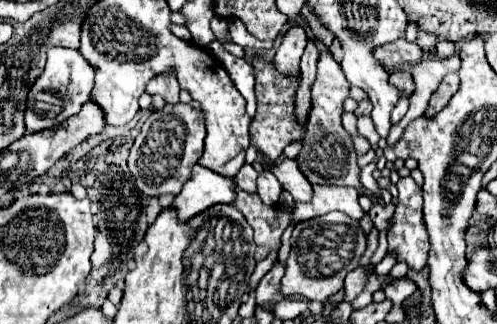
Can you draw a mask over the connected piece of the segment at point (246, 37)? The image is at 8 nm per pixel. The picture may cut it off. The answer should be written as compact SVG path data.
M236 17L232 21L228 21L228 27L230 27L230 35L232 35L234 43L238 43L240 47L252 47L252 49L258 49L258 51L272 47L272 43L260 43L247 31L243 22Z

